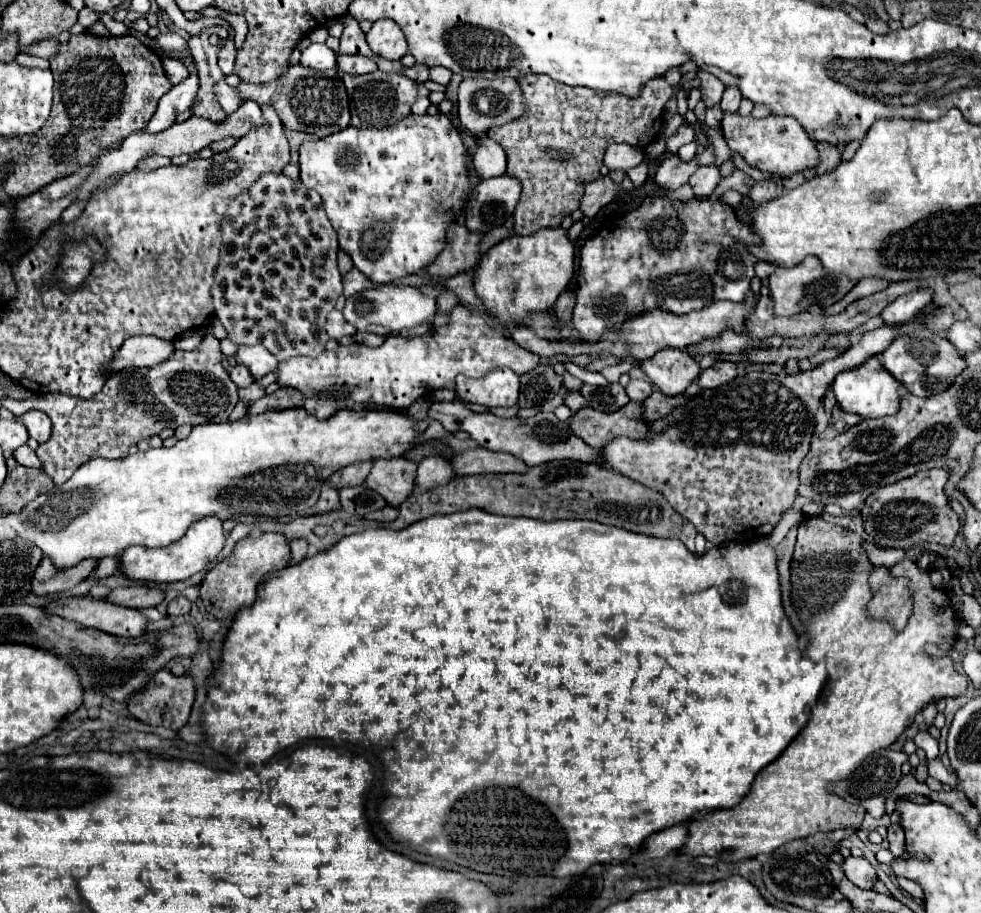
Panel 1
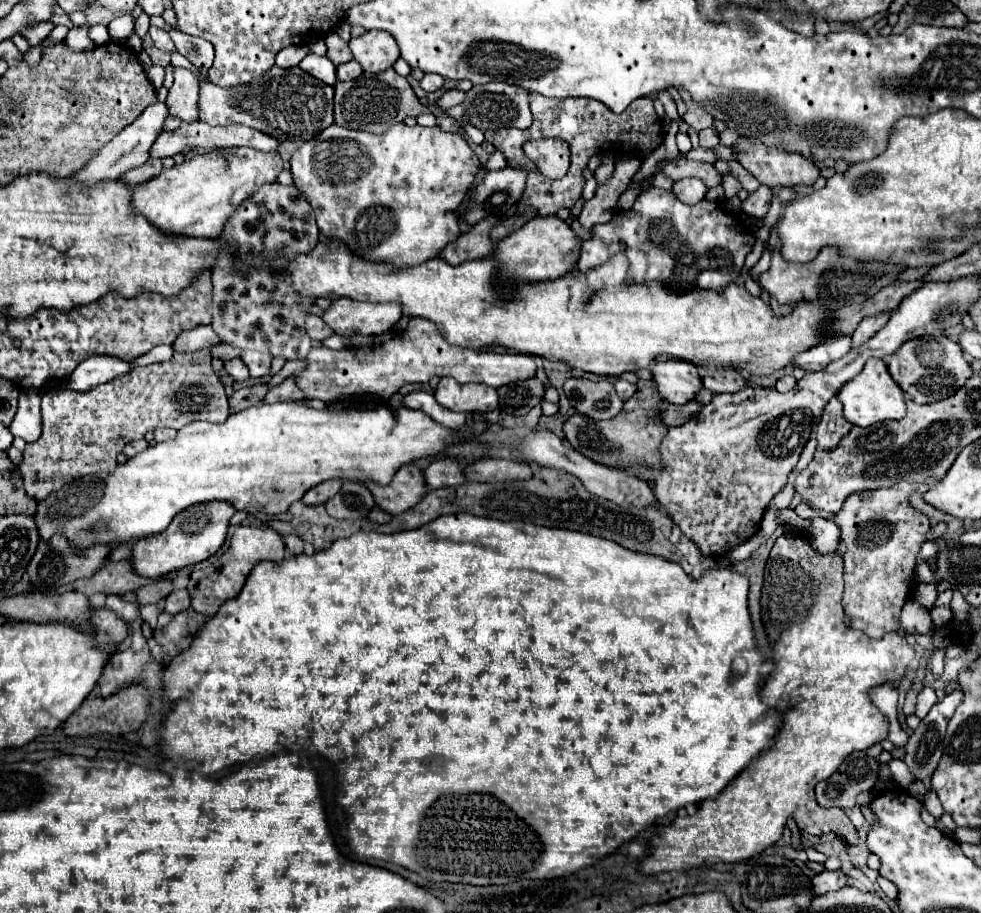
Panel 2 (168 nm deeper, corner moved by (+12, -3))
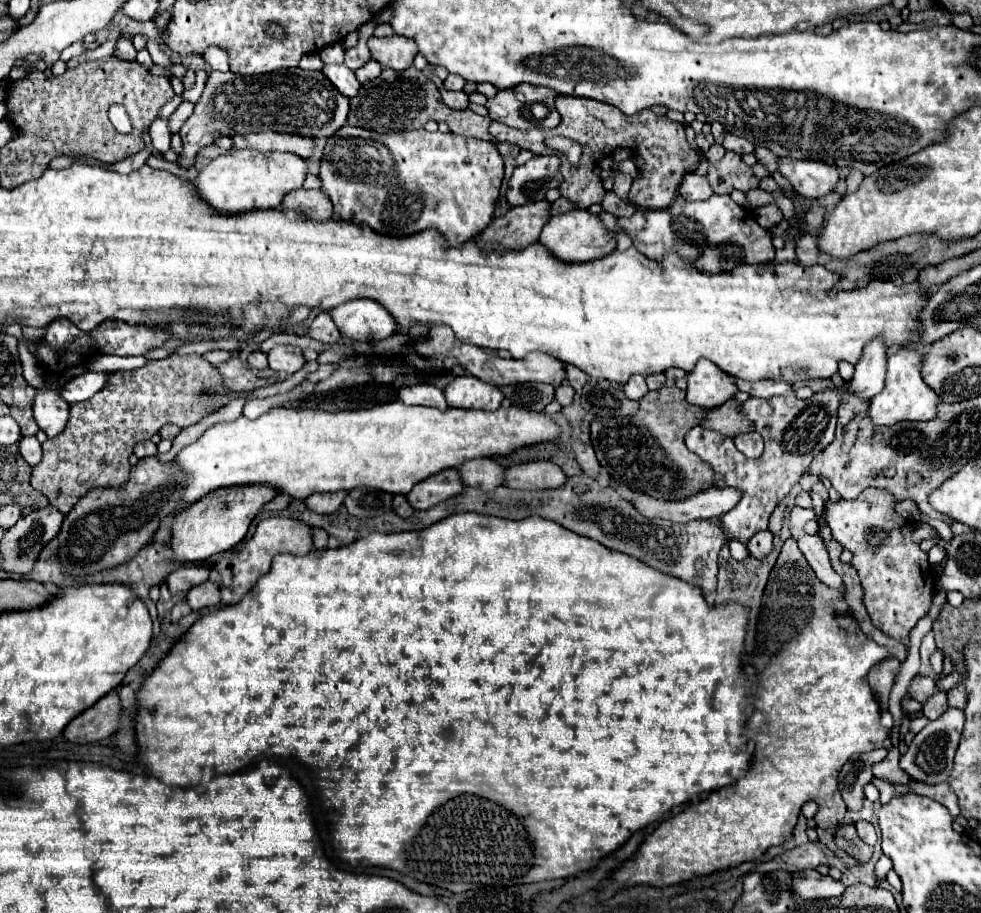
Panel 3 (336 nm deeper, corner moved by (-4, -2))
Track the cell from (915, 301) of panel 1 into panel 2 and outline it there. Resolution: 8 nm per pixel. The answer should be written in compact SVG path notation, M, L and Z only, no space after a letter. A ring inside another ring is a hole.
M882 313L878 317L868 317L868 319L860 321L860 325L856 327L856 331L852 333L852 349L860 347L864 341L868 341L870 337L874 337L886 325L888 317L890 317L888 313Z

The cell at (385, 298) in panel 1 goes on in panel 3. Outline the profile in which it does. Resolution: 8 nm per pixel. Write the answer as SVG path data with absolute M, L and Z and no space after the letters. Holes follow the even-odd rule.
M372 298L344 302L330 312L338 330L352 340L384 340L392 336L398 322L392 314Z

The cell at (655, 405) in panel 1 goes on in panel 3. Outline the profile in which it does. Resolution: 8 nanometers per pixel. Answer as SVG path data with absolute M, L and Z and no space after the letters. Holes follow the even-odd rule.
M728 400L722 406L708 410L704 420L700 422L700 426L708 428L708 430L716 430L716 432L720 432L724 436L732 436L732 438L752 430L748 420L742 418L740 404L736 400Z

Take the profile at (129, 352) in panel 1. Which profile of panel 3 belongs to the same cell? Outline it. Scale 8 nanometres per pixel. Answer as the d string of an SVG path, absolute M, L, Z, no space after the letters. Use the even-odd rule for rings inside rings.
M84 372L80 376L74 376L70 382L62 386L62 398L70 404L90 400L94 394L98 394L104 388L106 380L108 372Z

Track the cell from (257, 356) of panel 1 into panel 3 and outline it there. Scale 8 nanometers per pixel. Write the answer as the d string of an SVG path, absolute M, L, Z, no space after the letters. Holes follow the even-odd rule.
M276 346L268 352L268 366L280 374L294 374L304 366L302 350L296 346Z

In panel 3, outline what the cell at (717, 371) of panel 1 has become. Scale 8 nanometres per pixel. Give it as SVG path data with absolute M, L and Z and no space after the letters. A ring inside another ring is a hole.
M736 380L736 386L738 386L738 390L748 392L750 396L758 396L758 398L772 398L772 396L780 396L780 394L792 392L790 384L776 382L776 380L758 380L758 382Z

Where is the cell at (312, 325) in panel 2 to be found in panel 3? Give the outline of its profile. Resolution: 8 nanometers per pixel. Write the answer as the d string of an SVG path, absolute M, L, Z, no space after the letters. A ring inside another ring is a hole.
M320 312L320 314L312 320L312 324L310 324L310 328L308 328L308 336L314 338L314 340L320 340L320 342L324 342L324 344L332 344L332 342L338 342L338 340L342 338L340 330L336 328L336 324L334 324L334 320L330 318L328 312Z

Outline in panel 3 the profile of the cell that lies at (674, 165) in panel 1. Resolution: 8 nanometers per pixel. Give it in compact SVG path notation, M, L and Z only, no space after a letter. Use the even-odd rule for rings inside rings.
M726 152L722 160L710 164L706 176L716 194L730 194L736 188L742 192L758 188L758 178L752 174L752 168L734 152Z

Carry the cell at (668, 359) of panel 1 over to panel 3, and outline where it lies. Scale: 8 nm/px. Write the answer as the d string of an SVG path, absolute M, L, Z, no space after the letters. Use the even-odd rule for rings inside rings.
M700 360L696 368L686 376L688 388L686 388L686 400L700 408L716 408L730 400L736 394L734 378L722 372L714 362Z

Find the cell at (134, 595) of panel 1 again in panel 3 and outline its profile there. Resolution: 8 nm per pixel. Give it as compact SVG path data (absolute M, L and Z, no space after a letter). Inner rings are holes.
M182 566L180 570L172 572L166 580L166 586L170 594L174 596L186 596L190 588L202 584L208 580L208 568L206 566Z

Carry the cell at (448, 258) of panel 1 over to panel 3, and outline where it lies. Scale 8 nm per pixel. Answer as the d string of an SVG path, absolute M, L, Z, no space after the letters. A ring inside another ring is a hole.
M546 200L516 206L504 216L492 220L482 234L478 234L476 244L486 250L488 246L502 246L508 250L522 250L538 242L542 226L550 218L550 204Z

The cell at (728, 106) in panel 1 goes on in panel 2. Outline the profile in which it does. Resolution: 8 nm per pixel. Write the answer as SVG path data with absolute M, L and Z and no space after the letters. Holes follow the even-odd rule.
M708 127L704 131L700 131L700 147L704 149L714 149L718 145L718 133L714 131L714 127Z

